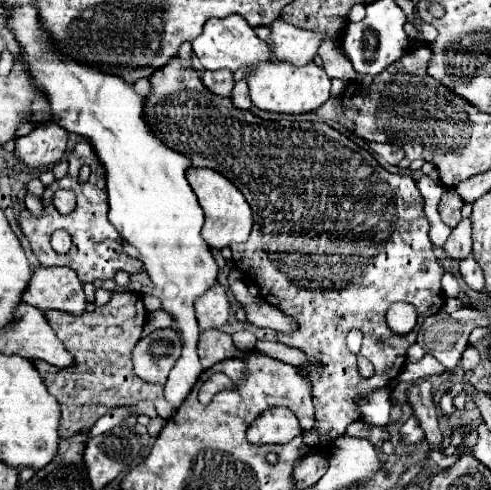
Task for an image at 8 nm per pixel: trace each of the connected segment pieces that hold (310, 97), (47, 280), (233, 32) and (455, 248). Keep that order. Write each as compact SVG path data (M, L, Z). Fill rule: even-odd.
M266 62L262 66L252 68L252 76L248 78L252 104L260 110L268 112L284 112L284 114L304 114L320 108L330 98L330 78L324 68L308 62L306 66L292 68L286 62Z
M38 266L32 272L32 280L22 296L34 308L48 310L64 310L72 314L80 314L86 308L86 296L82 290L82 282L78 280L72 268L44 268Z
M232 14L226 18L210 18L204 24L202 34L192 40L192 50L198 56L200 64L206 70L220 70L220 68L228 68L228 70L238 70L242 66L252 66L256 62L268 60L270 58L270 48L264 40L260 40L254 30L248 26L248 22L244 22L240 16Z
M468 218L460 220L458 226L448 236L446 244L444 244L444 250L448 252L450 258L460 260L460 258L466 258L470 254L470 250L472 250L472 238L470 238L470 234L472 234L470 220Z

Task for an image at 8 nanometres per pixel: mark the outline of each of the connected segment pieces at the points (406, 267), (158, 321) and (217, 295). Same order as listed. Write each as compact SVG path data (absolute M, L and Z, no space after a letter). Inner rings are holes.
M174 56L172 60L168 60L168 64L164 68L158 68L150 78L150 94L146 96L146 102L144 102L144 120L148 122L150 130L154 132L156 138L160 138L162 144L166 144L168 148L188 156L192 160L192 166L204 166L204 168L212 168L220 174L224 174L246 198L246 202L250 204L252 208L252 218L254 218L254 226L252 226L252 232L250 232L250 238L248 242L244 242L242 246L232 246L232 262L242 270L246 272L246 276L256 282L258 280L258 290L262 294L262 298L274 306L278 306L280 310L284 310L286 314L294 316L300 324L300 330L294 332L294 334L278 334L278 342L282 344L288 344L288 346L294 346L294 348L300 348L308 354L310 358L310 364L316 364L320 362L322 368L314 368L314 366L304 366L302 374L308 376L312 380L312 398L314 398L314 404L316 404L316 424L312 428L312 432L308 432L308 436L304 438L306 444L310 444L310 440L316 440L316 444L322 448L324 444L328 444L328 440L332 442L334 438L342 436L346 432L346 426L354 420L360 420L360 414L356 410L356 398L362 396L362 394L368 394L370 390L374 388L382 388L382 386L388 386L388 382L392 382L404 362L406 362L406 350L410 344L416 342L416 334L424 322L424 318L428 318L430 314L436 314L442 310L444 306L444 292L440 288L440 278L444 274L444 266L440 264L440 260L434 256L434 246L428 238L428 230L430 230L430 222L424 214L424 198L422 194L418 192L416 188L416 182L412 176L406 176L406 174L392 174L388 172L386 168L382 168L372 154L366 154L364 148L360 148L356 142L352 142L350 138L346 138L344 134L340 134L338 130L330 128L328 124L324 122L300 122L300 120L294 120L294 122L288 122L288 120L262 120L258 116L254 116L250 110L240 110L232 104L230 98L224 98L224 96L216 96L212 94L204 84L202 80L198 78L198 72L194 68L182 68L180 64L180 56ZM394 302L408 302L416 308L418 312L418 320L416 320L416 326L412 328L412 332L408 334L396 334L388 328L386 324L386 312L388 308L394 304ZM350 328L358 328L364 332L364 340L362 340L362 350L360 350L360 356L368 358L374 366L374 374L370 378L362 378L360 372L358 372L358 364L356 364L356 356L352 352L348 352L346 348L346 334L350 332ZM378 340L386 340L386 346L380 346Z
M164 310L152 312L152 314L148 316L148 322L144 324L144 336L150 334L150 332L154 332L154 330L158 330L158 328L162 328L162 326L166 326L166 324L162 324L162 322L168 322L168 326L170 326L170 324L172 324L170 314L166 314Z
M216 284L212 290L200 296L200 300L196 300L194 308L196 308L196 320L200 324L200 330L226 326L230 318L230 300L226 288Z

